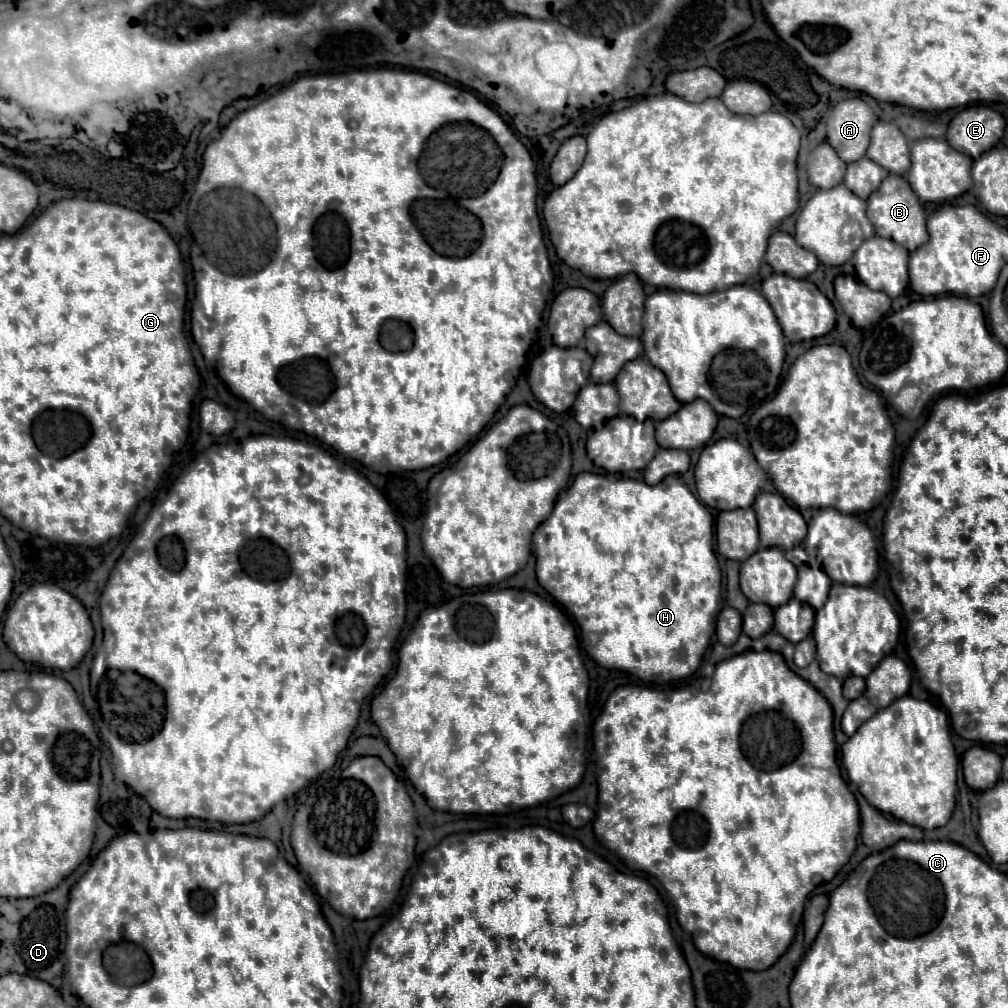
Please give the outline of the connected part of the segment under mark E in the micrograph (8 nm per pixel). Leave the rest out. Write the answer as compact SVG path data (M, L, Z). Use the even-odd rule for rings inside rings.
M974 104L960 110L948 124L948 144L972 158L990 150L1004 134L1004 118L1000 112Z

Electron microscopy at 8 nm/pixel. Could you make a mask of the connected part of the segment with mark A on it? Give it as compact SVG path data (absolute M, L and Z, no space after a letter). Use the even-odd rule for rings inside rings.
M842 100L834 106L826 124L828 144L844 162L856 162L866 154L876 120L876 114L864 100Z

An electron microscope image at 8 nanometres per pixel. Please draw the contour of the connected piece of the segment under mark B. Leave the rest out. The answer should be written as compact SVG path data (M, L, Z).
M890 174L882 182L882 186L870 194L866 214L868 214L868 220L872 222L876 234L880 234L882 238L892 238L894 242L900 242L900 246L904 246L908 252L916 250L918 246L922 246L928 240L924 208L922 208L920 200L916 198L914 190L908 186L906 178L902 178L902 176Z

